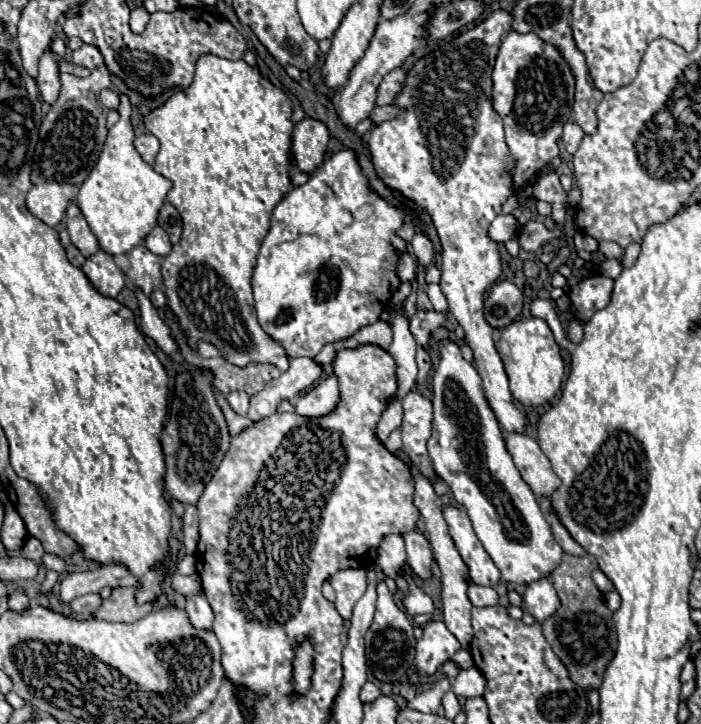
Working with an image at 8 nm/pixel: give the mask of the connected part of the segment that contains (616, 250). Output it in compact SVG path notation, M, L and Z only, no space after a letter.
M598 242L598 250L606 256L606 258L622 258L624 250L616 244L616 242Z

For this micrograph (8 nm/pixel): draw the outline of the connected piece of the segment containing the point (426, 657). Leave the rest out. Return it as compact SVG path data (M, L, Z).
M430 620L424 626L424 634L416 644L416 656L412 666L420 676L432 676L460 650L460 642L440 620Z

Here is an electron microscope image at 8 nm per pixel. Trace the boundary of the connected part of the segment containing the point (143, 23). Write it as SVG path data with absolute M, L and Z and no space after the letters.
M138 6L138 8L134 8L132 12L132 18L130 18L130 28L134 30L134 32L142 32L146 26L148 26L148 20L150 20L150 14L148 14L148 10L144 8L144 6Z

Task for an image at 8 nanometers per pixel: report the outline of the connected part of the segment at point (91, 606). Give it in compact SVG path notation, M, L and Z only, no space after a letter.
M86 594L86 596L80 596L80 598L72 600L72 602L70 602L70 608L72 608L72 612L78 614L78 616L88 616L88 614L94 612L100 604L102 604L100 594Z

